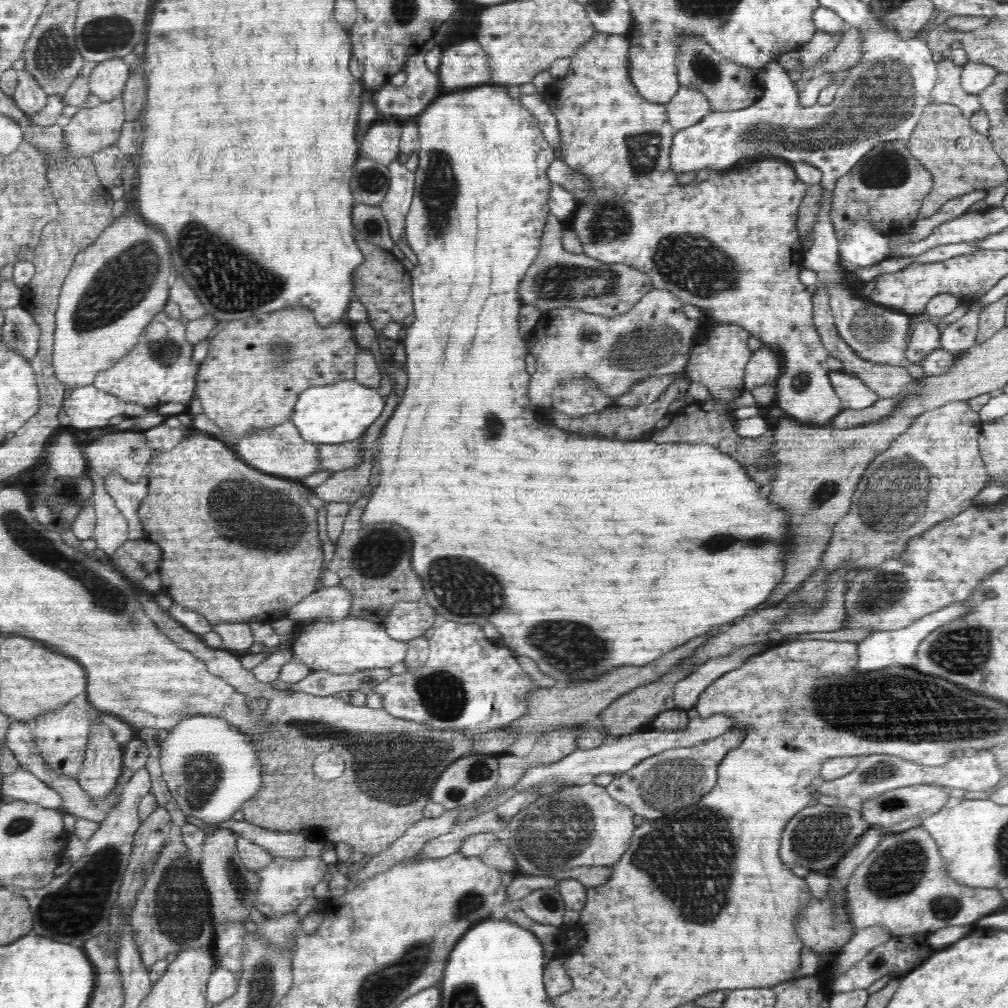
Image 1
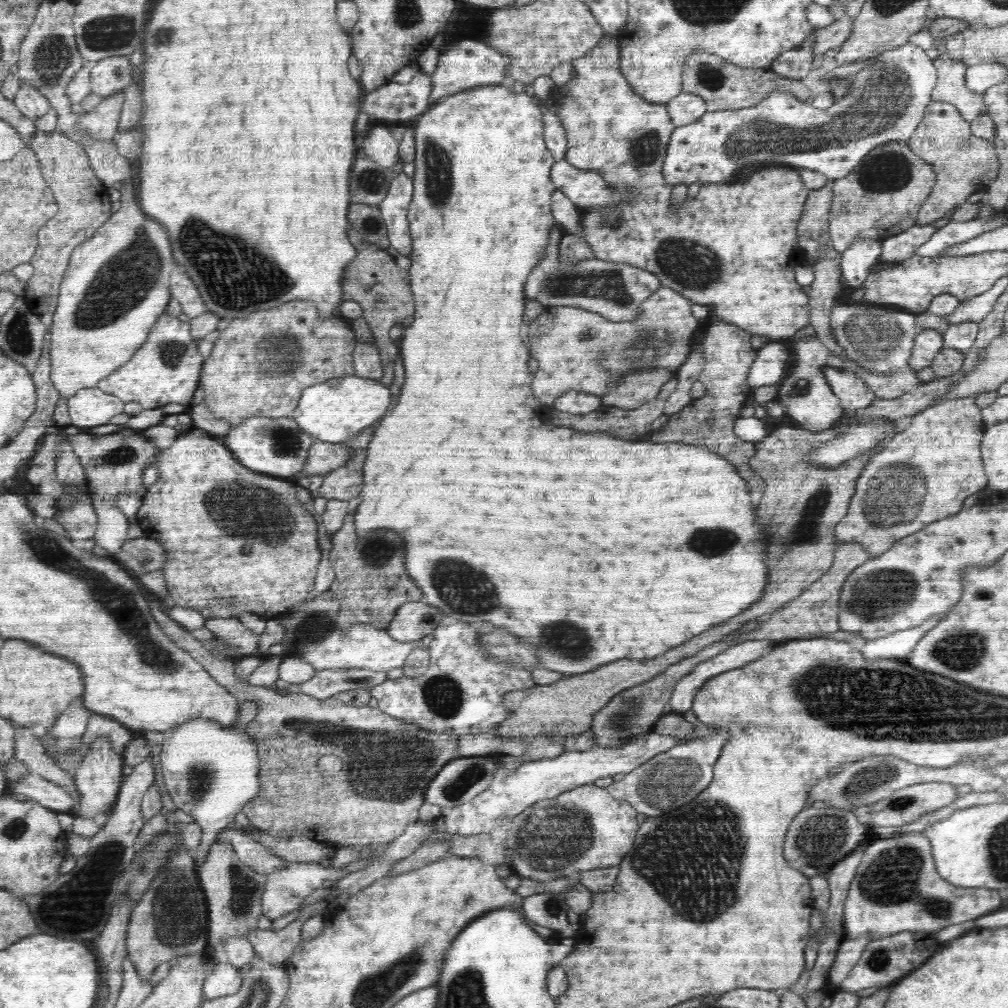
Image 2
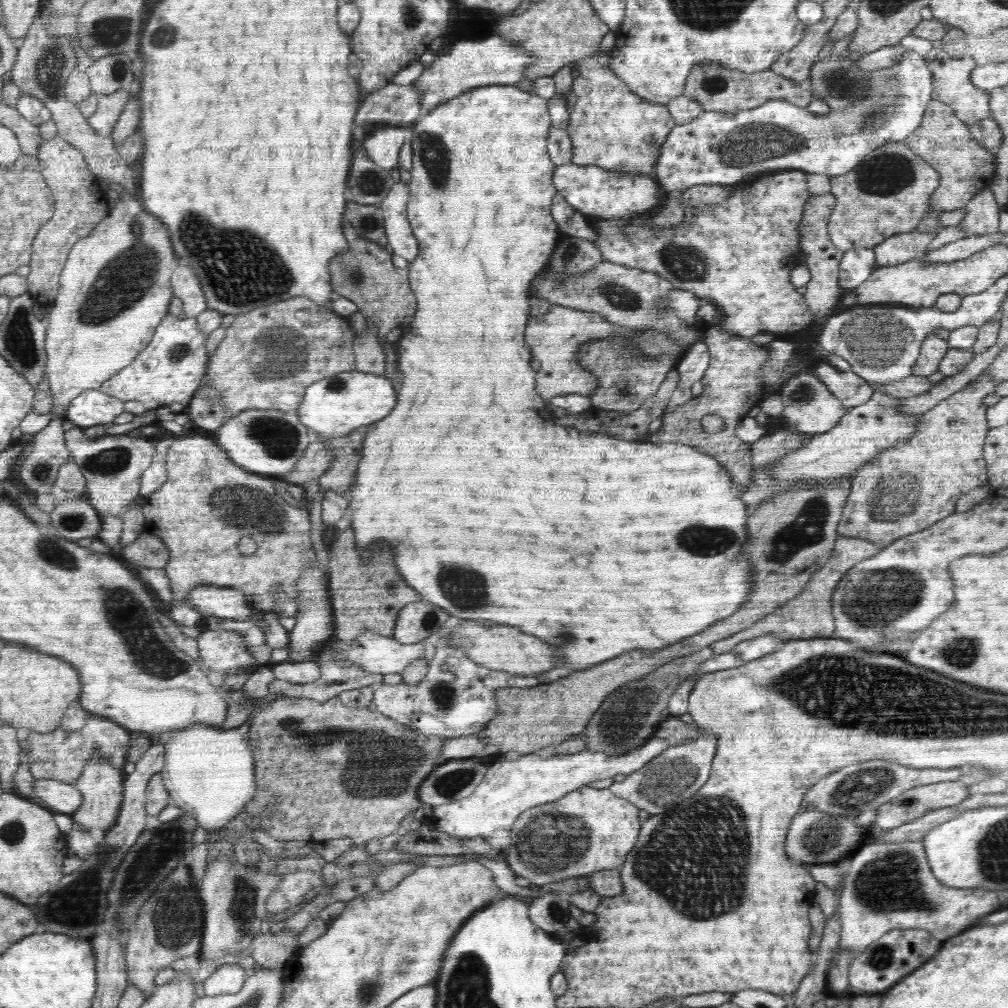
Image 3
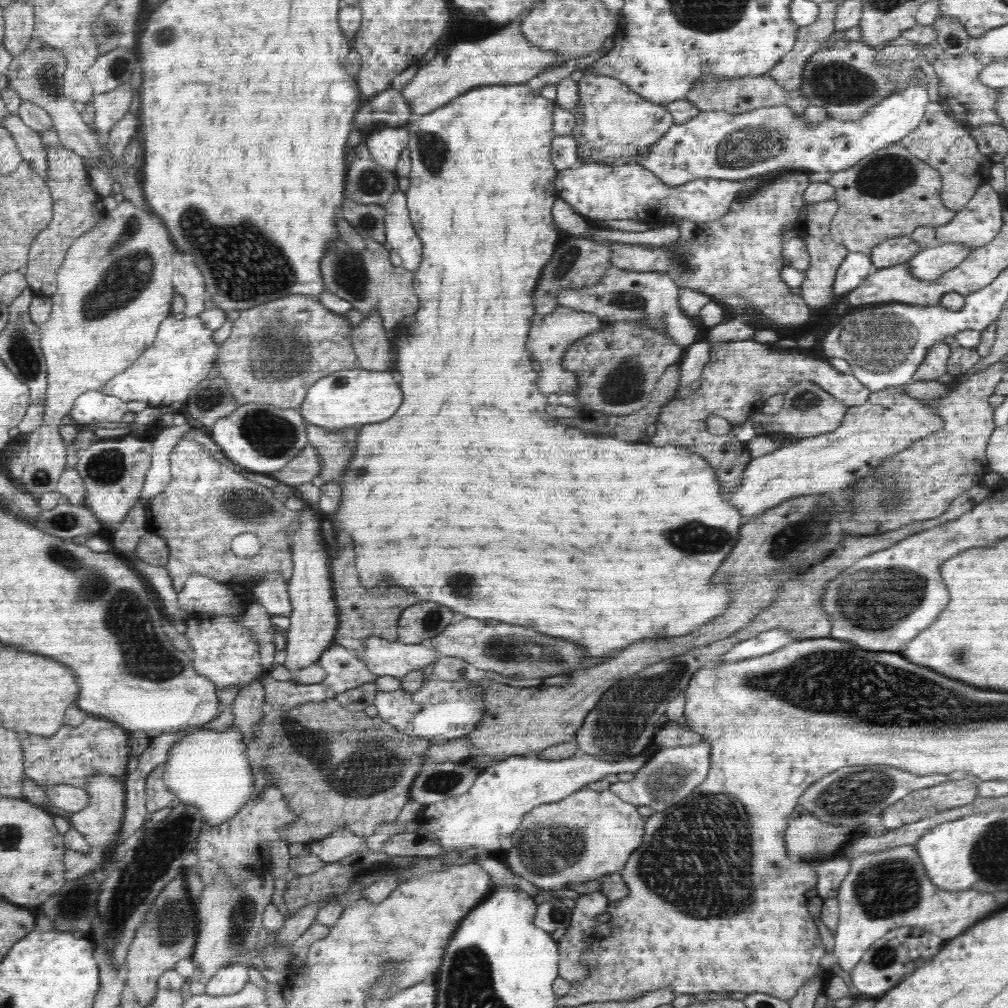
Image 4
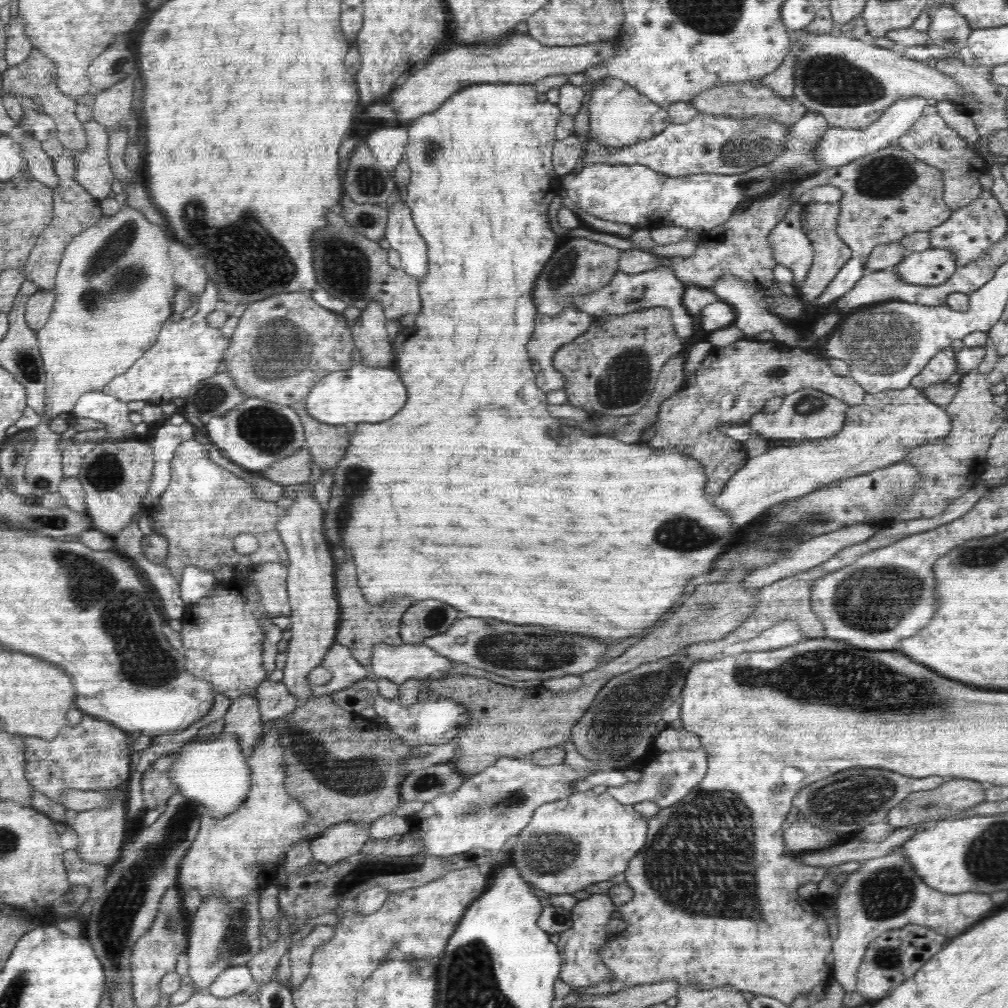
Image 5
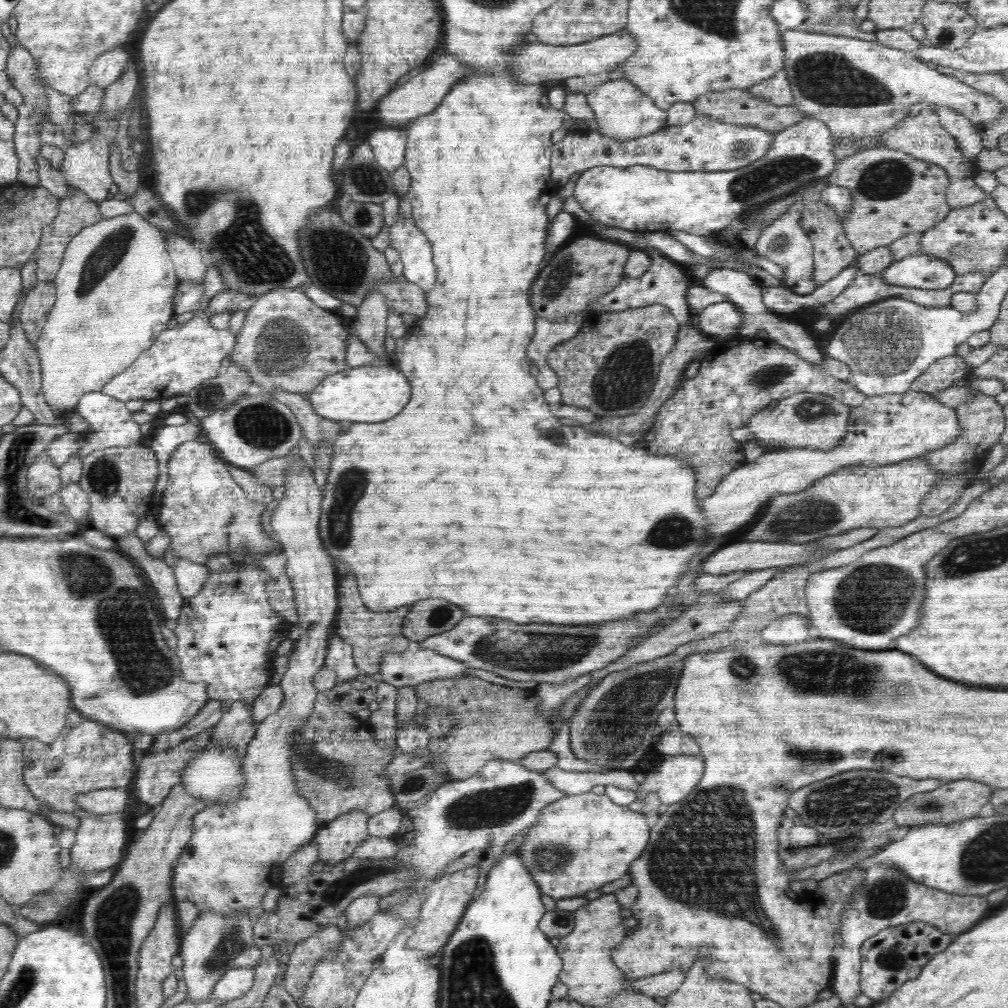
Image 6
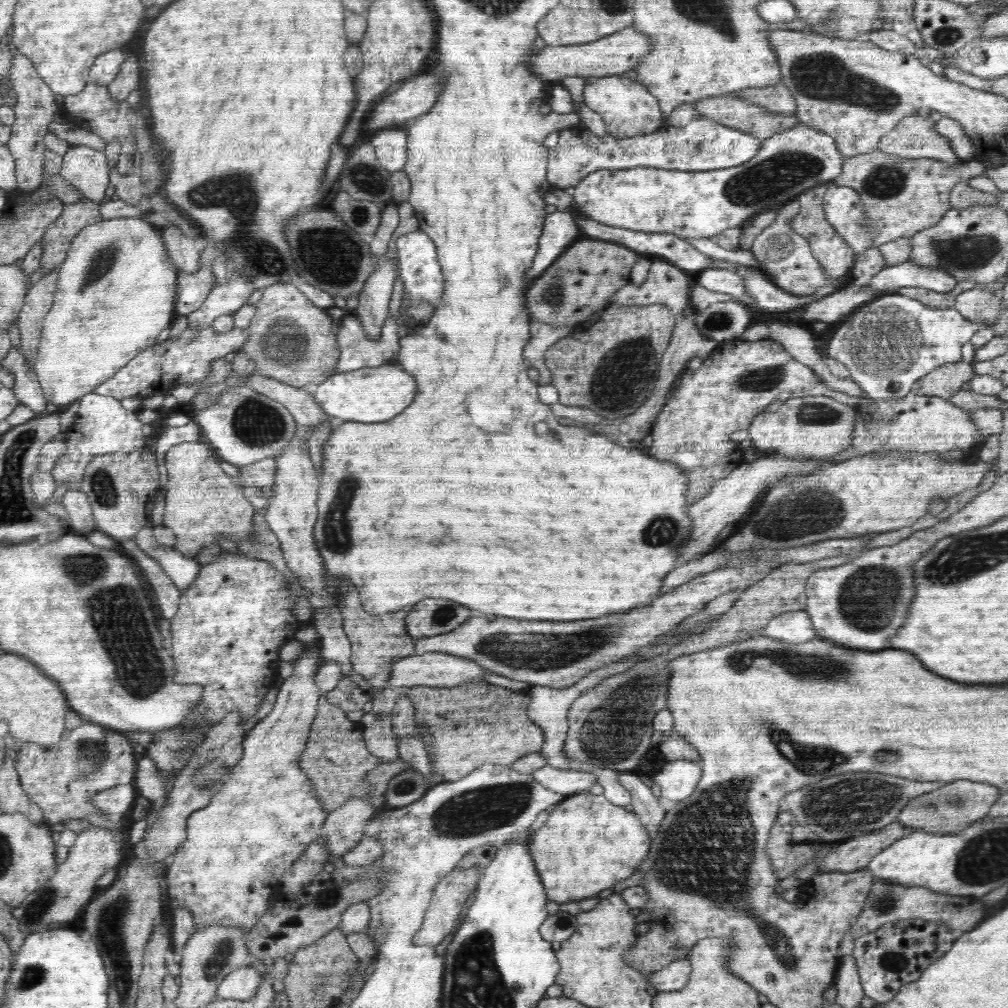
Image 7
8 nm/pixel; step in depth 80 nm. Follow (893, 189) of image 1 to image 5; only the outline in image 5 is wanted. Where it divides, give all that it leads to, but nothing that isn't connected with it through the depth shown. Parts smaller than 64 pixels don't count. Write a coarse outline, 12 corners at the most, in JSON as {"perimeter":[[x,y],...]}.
{"perimeter":[[891,144],[800,181],[842,190],[838,237],[867,258],[951,216],[940,169]]}

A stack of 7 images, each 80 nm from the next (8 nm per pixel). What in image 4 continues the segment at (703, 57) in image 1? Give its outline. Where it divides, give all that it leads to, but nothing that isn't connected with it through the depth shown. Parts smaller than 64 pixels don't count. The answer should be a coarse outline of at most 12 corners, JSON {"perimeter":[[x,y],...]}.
{"perimeter":[[761,77],[694,82],[686,98],[701,111],[730,114],[809,105],[799,89]]}

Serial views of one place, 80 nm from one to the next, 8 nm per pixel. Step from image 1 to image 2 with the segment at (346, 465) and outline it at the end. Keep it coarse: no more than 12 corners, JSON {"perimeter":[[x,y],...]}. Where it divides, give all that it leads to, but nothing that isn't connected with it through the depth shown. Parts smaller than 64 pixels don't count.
{"perimeter":[[316,440],[294,483],[326,474],[349,461],[349,446]]}

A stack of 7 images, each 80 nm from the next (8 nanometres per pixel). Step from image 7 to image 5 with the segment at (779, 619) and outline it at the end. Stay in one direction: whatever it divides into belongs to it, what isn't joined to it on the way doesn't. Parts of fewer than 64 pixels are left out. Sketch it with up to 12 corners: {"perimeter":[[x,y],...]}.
{"perimeter":[[783,620],[750,639],[746,652],[792,646],[804,639],[796,621]]}

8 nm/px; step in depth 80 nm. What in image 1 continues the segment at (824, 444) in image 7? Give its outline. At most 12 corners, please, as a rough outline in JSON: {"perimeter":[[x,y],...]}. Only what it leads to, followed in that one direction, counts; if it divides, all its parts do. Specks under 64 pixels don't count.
{"perimeter":[[597,32],[542,94],[590,181],[570,229],[844,408],[780,158],[681,186],[665,105]]}

